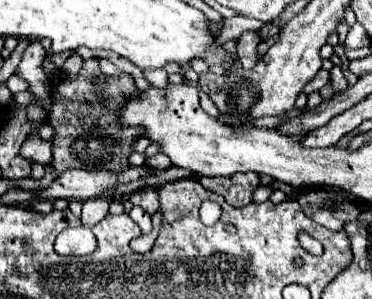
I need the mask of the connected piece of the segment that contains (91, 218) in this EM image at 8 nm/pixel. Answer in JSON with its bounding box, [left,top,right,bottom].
[82,199,110,227]

